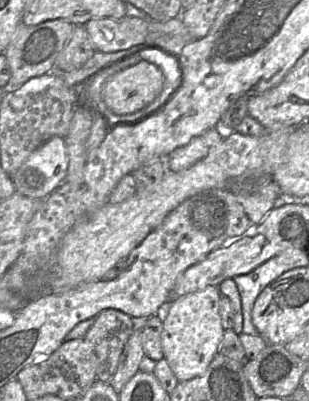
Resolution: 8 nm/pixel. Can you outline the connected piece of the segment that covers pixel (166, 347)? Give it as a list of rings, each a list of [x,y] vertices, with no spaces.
[[[208,286],[203,290],[172,298],[162,314],[161,335],[164,359],[179,382],[202,376],[219,353],[224,337],[220,315],[218,286]]]

